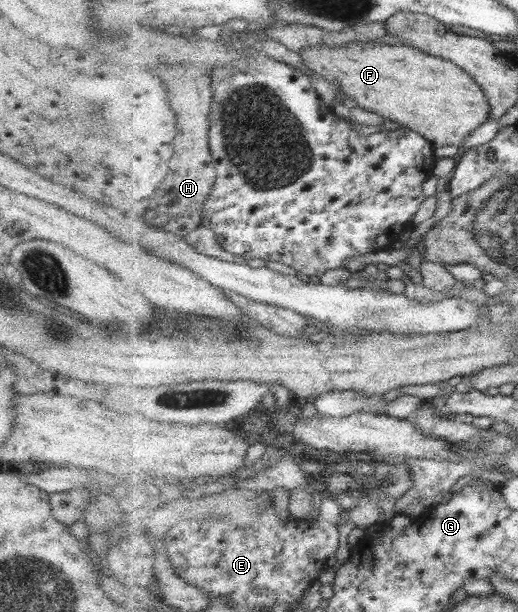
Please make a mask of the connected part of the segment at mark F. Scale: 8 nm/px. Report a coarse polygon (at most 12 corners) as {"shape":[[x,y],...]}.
{"shape":[[374,41],[302,48],[305,66],[436,147],[488,120],[451,60]]}

